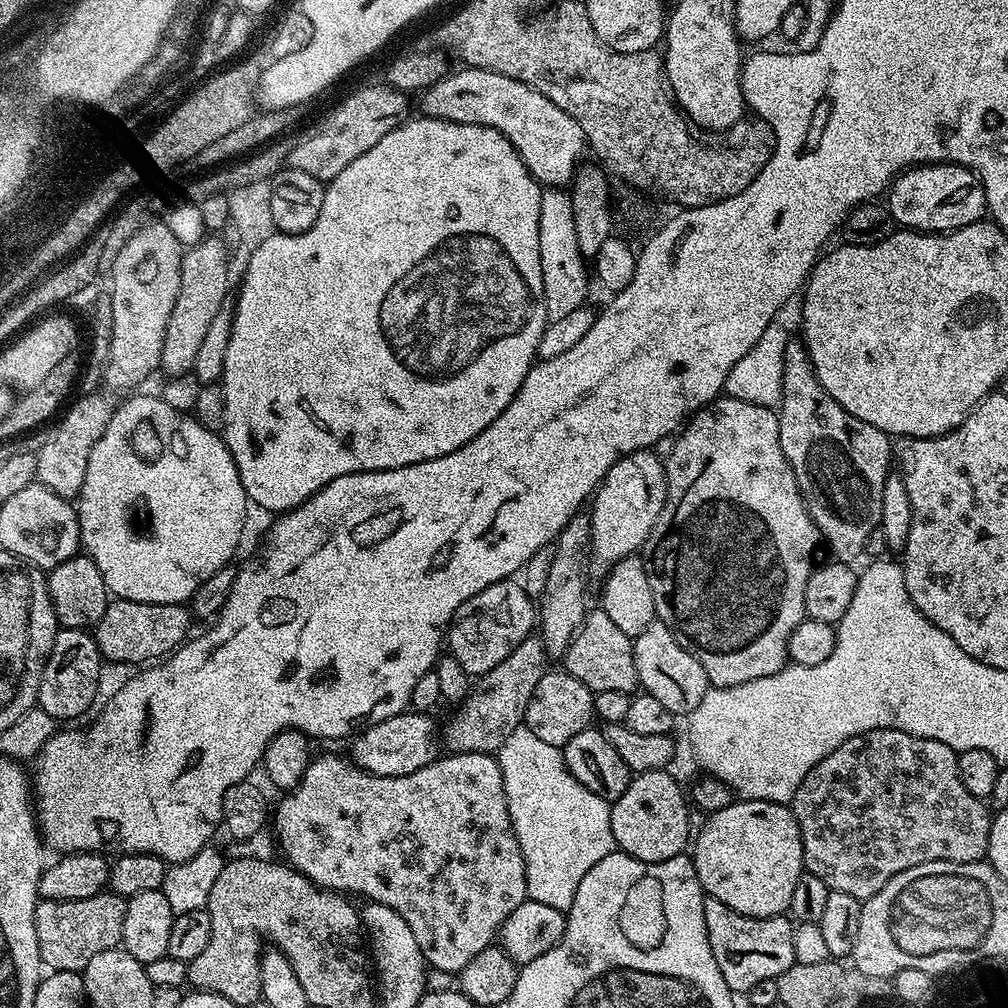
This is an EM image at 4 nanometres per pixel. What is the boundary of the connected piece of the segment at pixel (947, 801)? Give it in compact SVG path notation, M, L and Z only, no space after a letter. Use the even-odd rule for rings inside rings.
M879 728L870 730L866 734L858 734L842 746L838 746L822 762L818 762L802 778L802 786L794 794L791 805L794 818L798 822L798 830L802 834L802 850L804 851L804 867L814 878L822 878L826 882L829 892L841 892L850 894L850 898L858 901L869 900L890 878L902 874L902 870L910 870L914 866L922 866L926 862L958 862L959 864L975 864L983 861L988 854L988 843L990 842L990 830L992 829L992 816L990 808L985 801L980 800L966 786L962 786L962 778L958 778L958 753L946 742L934 742L930 738L918 738L914 734L906 734L902 730L893 728Z

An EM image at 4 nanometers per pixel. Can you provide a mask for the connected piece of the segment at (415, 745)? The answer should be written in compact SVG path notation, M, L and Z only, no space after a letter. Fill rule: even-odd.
M405 710L377 724L367 725L355 737L357 740L350 753L351 759L362 771L375 776L401 776L422 770L422 766L431 764L437 755L438 732L436 736L436 724L432 718L426 712Z

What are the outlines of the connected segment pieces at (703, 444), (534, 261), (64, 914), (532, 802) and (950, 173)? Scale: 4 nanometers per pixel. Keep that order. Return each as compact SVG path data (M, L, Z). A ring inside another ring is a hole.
M727 394L721 395L695 413L687 427L673 439L672 447L666 452L664 473L668 483L666 502L662 506L662 514L658 514L658 522L654 530L648 535L648 540L642 549L646 574L650 578L650 594L654 594L656 620L676 635L687 652L694 654L694 658L698 658L702 670L706 670L706 678L711 687L742 686L742 682L754 682L754 678L766 678L782 670L789 663L790 634L794 634L796 627L806 618L804 614L806 582L814 567L812 555L815 554L816 547L821 547L822 537L818 526L806 510L804 496L800 493L794 470L786 454L782 454L779 415L766 406L758 406L754 402L742 402Z
M421 115L420 120L409 118L400 124L378 146L370 146L362 158L354 158L338 178L334 178L324 189L324 201L322 202L322 214L318 214L318 222L310 226L302 234L286 234L275 231L272 236L266 238L264 242L252 254L250 254L249 264L245 268L243 279L239 281L240 297L234 300L234 311L232 314L232 333L230 342L226 346L226 362L224 363L224 374L222 377L222 387L224 390L224 401L226 402L226 422L224 423L224 444L230 450L234 462L238 466L238 474L242 478L242 486L246 490L249 501L260 508L265 508L271 514L283 514L296 508L300 504L311 498L322 486L334 482L334 478L342 478L342 474L354 474L355 472L381 472L382 470L394 470L402 466L414 466L418 462L426 462L430 458L442 458L470 442L518 394L526 374L537 363L538 342L542 338L544 328L547 326L548 311L544 301L544 287L542 286L542 262L540 261L540 251L538 250L538 222L540 221L540 194L541 185L536 183L533 176L528 173L522 158L514 150L514 146L498 130L478 126L477 124L459 124L449 120L435 120L426 115Z
M110 890L94 898L77 900L45 900L36 905L34 930L38 934L40 963L54 972L83 973L86 962L102 954L102 950L119 948L122 944L122 922L126 918L128 901Z
M527 726L516 728L502 742L498 759L510 822L526 866L528 899L566 910L574 902L578 882L586 878L586 870L617 851L610 826L612 805L594 790L586 790L570 774L563 751L542 742Z
M947 162L921 164L900 173L887 189L886 203L897 225L913 232L952 232L977 223L986 212L986 194L980 178L961 164Z

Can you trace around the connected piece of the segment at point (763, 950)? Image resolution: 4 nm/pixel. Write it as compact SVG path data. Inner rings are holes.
M708 898L704 902L704 917L706 918L706 934L710 938L710 950L714 950L714 962L718 962L718 970L722 970L722 978L726 978L726 986L734 994L747 994L754 986L758 986L758 982L775 980L796 963L792 933L794 924L787 915L770 918L743 916L730 910L722 902Z

